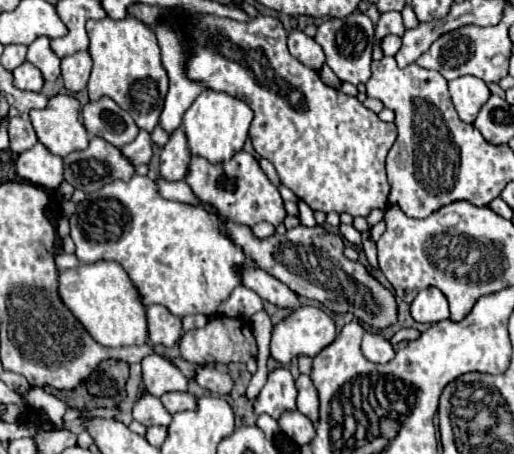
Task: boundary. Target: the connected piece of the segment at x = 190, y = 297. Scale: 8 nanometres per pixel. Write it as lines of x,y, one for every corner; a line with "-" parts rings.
132,176
128,182
114,180
104,184
98,192
86,194
86,200
78,202
76,212
70,216
70,238
76,244
76,258
80,262
118,262
126,270
132,286
138,290
144,306
160,304
174,316
206,314
210,318
216,314
218,304
226,300
236,286
240,286
238,268
246,260
244,252
234,246
216,226
218,218
208,214
204,208
166,200
158,194
154,180
148,176

